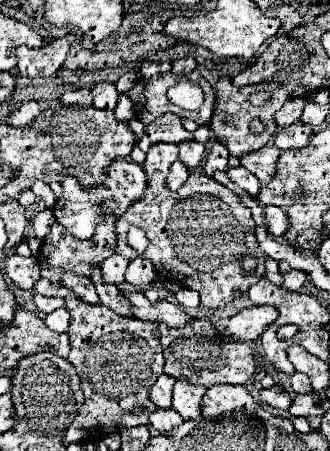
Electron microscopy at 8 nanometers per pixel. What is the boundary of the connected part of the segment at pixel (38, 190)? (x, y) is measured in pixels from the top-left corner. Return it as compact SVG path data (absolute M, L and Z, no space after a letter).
M35 180L35 184L31 186L31 190L35 192L35 196L39 196L39 198L43 198L45 200L45 204L51 208L53 206L53 202L55 202L55 194L51 192L51 188L49 188L49 184L45 184L43 180Z

